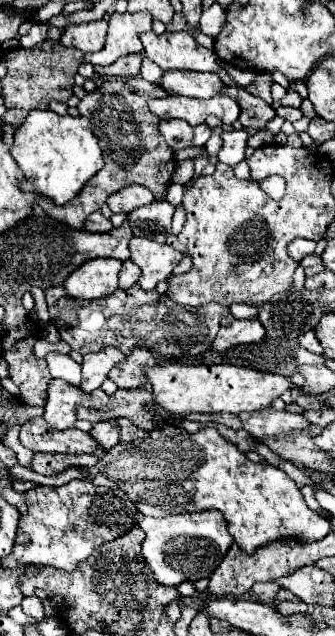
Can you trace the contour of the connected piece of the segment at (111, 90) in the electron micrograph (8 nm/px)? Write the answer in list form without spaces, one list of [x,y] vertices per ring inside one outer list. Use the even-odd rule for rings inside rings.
[[[135,76],[131,80],[107,80],[99,84],[95,92],[87,94],[79,102],[79,112],[93,124],[93,132],[99,134],[99,146],[105,156],[105,166],[95,174],[95,190],[81,190],[79,196],[75,196],[73,202],[67,202],[65,206],[57,206],[53,204],[53,200],[41,198],[41,208],[49,216],[69,224],[71,228],[83,228],[85,218],[91,212],[99,210],[109,194],[117,192],[123,186],[141,184],[149,188],[157,200],[165,200],[167,188],[173,182],[175,160],[173,150],[165,144],[163,136],[157,130],[159,118],[147,106],[147,100],[161,96],[165,96],[165,90],[161,90],[159,84],[145,82],[141,76]],[[133,138],[139,138],[139,146],[127,146],[127,140]]]

